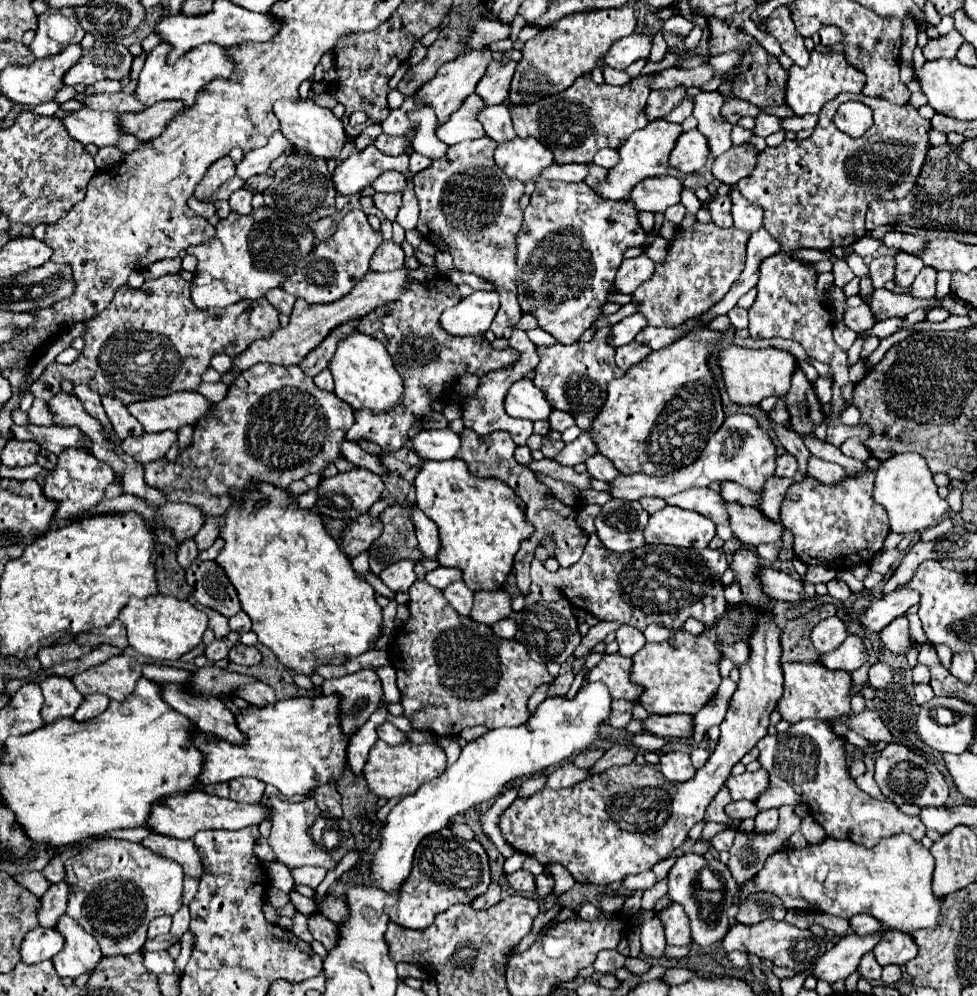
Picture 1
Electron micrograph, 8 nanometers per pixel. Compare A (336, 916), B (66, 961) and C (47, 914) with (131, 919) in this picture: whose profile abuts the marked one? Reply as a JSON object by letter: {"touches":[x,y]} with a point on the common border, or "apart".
{"A":"apart","B":{"touches":[87,933]},"C":{"touches":[69,895]}}

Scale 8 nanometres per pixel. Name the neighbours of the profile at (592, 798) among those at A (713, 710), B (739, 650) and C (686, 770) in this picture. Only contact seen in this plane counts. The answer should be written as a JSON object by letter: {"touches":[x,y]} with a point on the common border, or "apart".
{"A":{"touches":[729,704]},"B":{"touches":[748,657]},"C":{"touches":[674,781]}}

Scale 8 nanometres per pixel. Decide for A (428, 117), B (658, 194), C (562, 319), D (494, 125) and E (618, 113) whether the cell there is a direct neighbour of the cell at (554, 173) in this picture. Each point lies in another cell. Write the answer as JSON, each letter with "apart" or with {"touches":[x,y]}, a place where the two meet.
{"A":"apart","B":"apart","C":{"touches":[561,180]},"D":"apart","E":{"touches":[571,163]}}

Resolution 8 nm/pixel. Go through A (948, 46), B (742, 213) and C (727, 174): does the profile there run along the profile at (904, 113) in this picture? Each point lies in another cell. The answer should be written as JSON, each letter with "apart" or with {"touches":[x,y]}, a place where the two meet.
{"A":"apart","B":{"touches":[752,202]},"C":{"touches":[752,171]}}

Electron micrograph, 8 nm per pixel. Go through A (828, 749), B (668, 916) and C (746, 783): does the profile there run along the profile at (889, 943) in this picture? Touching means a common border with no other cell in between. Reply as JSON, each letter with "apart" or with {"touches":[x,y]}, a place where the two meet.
{"A":"apart","B":"apart","C":"apart"}

